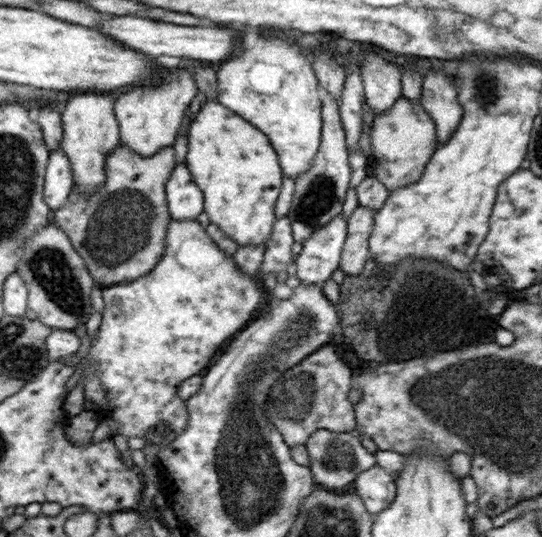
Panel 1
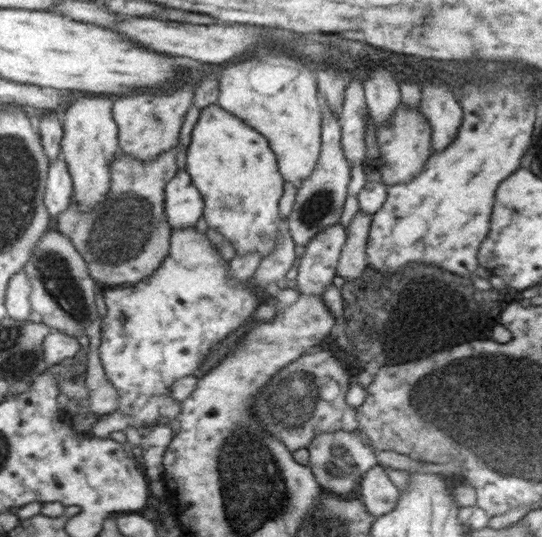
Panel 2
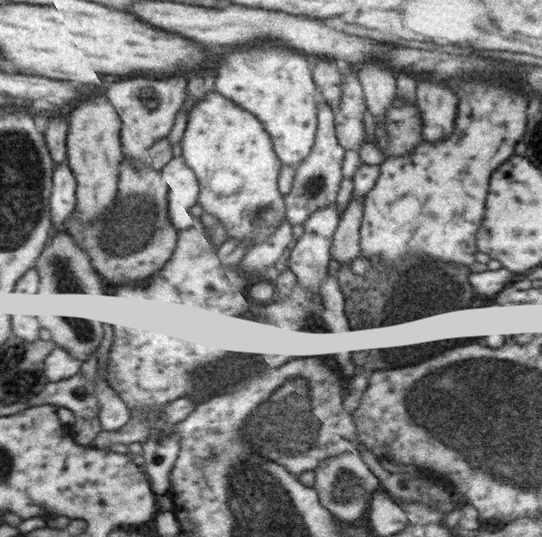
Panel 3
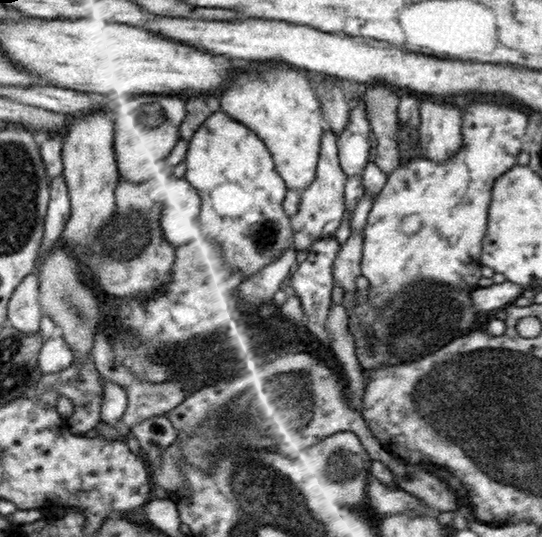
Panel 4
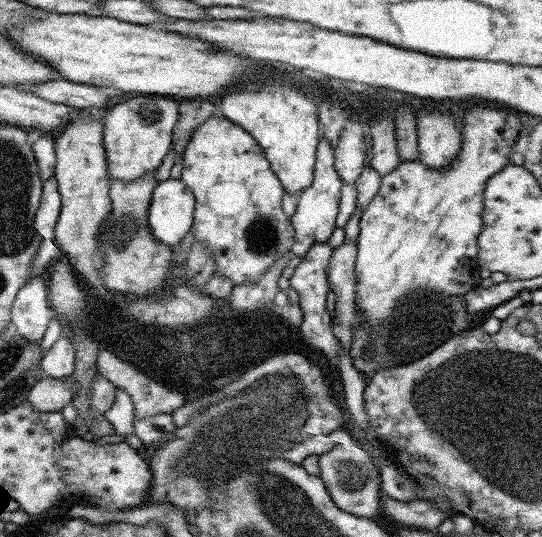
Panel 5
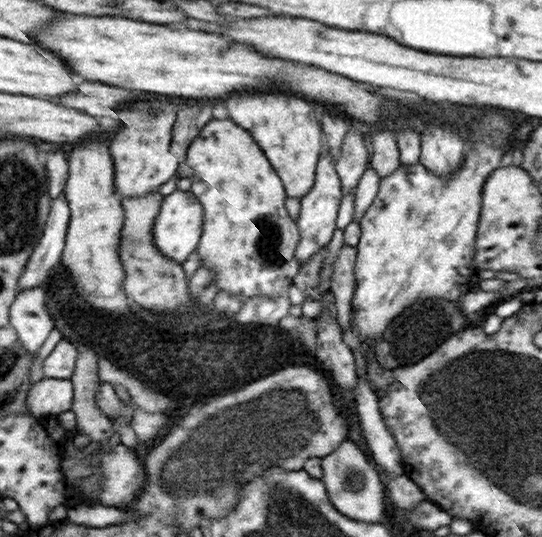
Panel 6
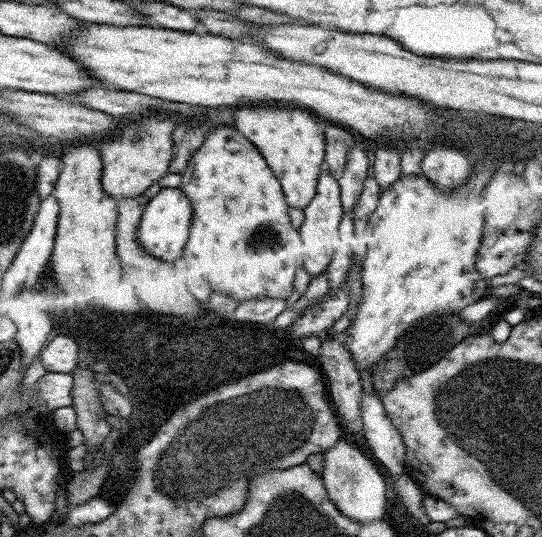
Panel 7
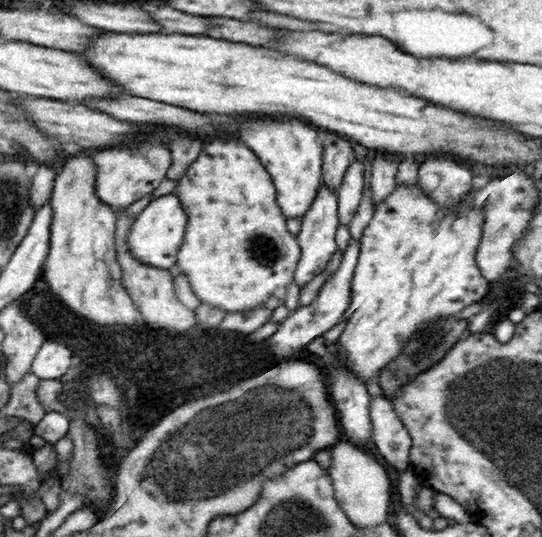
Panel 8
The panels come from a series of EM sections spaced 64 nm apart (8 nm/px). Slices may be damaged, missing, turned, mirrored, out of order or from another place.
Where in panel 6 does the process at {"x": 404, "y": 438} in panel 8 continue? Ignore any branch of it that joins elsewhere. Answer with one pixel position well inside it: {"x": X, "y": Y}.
{"x": 380, "y": 440}

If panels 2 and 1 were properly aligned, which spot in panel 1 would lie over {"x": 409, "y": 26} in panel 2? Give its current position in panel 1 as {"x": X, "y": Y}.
{"x": 409, "y": 26}

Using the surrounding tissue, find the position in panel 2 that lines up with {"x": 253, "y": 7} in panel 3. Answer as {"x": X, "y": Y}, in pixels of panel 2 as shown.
{"x": 258, "y": 24}

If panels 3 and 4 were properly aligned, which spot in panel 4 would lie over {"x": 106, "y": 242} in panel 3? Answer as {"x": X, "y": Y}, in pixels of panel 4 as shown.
{"x": 102, "y": 249}

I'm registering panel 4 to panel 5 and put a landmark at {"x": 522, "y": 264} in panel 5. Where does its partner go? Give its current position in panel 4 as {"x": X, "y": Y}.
{"x": 527, "y": 265}

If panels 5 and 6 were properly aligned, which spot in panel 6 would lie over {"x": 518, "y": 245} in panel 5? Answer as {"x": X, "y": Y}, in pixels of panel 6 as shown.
{"x": 519, "y": 244}

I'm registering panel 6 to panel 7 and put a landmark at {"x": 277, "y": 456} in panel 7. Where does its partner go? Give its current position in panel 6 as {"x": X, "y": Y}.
{"x": 279, "y": 461}

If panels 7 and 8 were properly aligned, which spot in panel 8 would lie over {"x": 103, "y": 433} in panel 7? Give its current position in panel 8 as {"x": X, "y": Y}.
{"x": 94, "y": 438}

